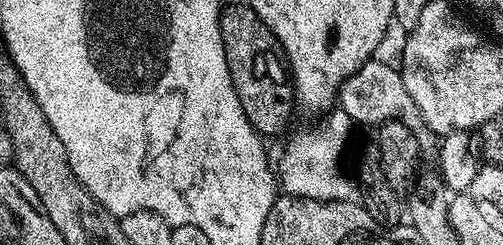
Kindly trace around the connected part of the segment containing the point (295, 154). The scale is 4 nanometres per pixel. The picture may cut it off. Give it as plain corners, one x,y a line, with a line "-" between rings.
339,109
330,111
325,119
324,125
298,133
289,141
279,163
276,163
279,186
285,194
303,199
355,202
359,198
359,188
355,178
344,171
342,159
356,124
345,111

